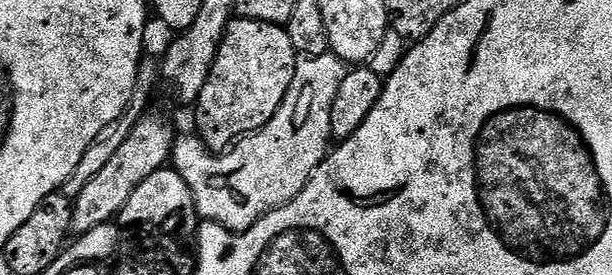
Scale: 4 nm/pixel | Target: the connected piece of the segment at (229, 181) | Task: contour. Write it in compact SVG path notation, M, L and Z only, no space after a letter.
M327 52L320 57L299 57L295 62L293 83L273 119L258 133L249 133L246 137L235 142L226 151L216 155L208 149L202 141L176 140L173 150L173 168L189 183L189 191L195 200L196 214L203 221L215 221L233 233L243 233L257 219L261 219L269 211L281 208L292 201L309 183L313 171L317 171L319 164L327 158L331 140L331 108L333 99L337 99L337 87L341 87L341 79L345 79L348 66Z

